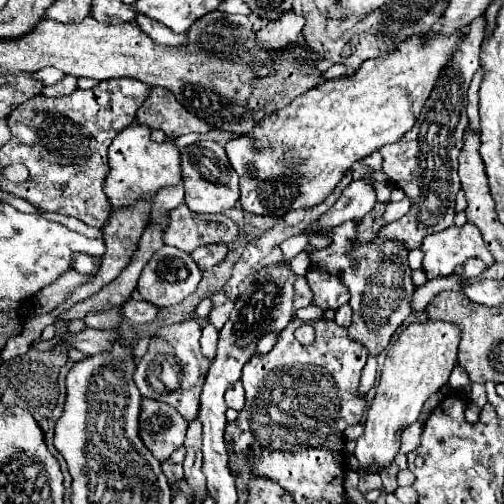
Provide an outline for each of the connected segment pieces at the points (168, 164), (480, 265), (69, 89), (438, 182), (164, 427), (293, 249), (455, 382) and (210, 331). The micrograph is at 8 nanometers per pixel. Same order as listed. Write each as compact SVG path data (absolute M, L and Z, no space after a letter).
M138 122L130 124L114 138L108 150L110 174L104 182L104 192L110 198L112 210L128 206L138 198L146 198L162 186L174 186L178 178L182 178L180 150L174 142L176 142L174 136L166 136L164 142L154 142L150 126L142 126Z
M470 258L464 262L462 266L462 276L464 278L472 278L472 276L478 276L482 270L486 268L486 264L482 260L476 260L476 258Z
M66 76L58 84L46 86L46 90L42 90L42 94L44 96L66 96L66 94L72 94L76 88L78 88L76 86L76 78L74 76Z
M476 18L470 24L464 42L460 44L458 52L452 56L450 64L444 68L414 128L406 132L400 142L386 144L378 150L384 158L382 172L388 176L392 184L400 186L406 192L406 196L412 200L410 212L398 218L396 222L384 226L380 230L380 238L396 238L404 242L406 248L412 250L422 244L422 238L446 230L454 220L454 200L460 188L458 152L462 148L462 136L468 124L466 90L472 82L474 72L480 68L480 46L484 40L484 28L486 28L484 18Z
M152 398L142 400L140 436L150 452L160 460L168 460L176 452L186 436L186 420L178 410Z
M303 232L300 235L295 235L285 240L281 245L282 249L282 259L285 262L290 263L290 261L302 250L305 249L308 244L308 233Z
M456 366L452 371L448 383L454 390L457 390L462 386L471 384L471 382L469 383L469 377L466 374L465 370L459 366Z
M208 325L202 329L201 350L202 354L210 361L216 356L218 337L219 332L213 325Z

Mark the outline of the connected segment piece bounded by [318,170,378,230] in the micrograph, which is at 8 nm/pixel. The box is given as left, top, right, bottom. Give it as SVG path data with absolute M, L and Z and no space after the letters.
M370 170L368 176L354 180L342 192L342 196L336 200L336 204L326 214L320 216L318 230L338 226L346 220L362 220L362 216L366 216L374 208L374 204L378 200L376 200L376 184L372 182L372 174L374 172Z

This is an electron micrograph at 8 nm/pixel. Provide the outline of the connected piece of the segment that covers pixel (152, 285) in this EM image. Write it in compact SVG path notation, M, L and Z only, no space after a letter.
M162 246L154 256L152 260L146 264L146 268L142 270L142 276L138 280L138 294L142 300L158 306L158 308L166 308L166 306L172 306L172 304L178 304L182 302L186 296L190 296L198 284L202 280L202 272L198 268L198 264L192 260L190 254L178 250L178 248L172 248L172 246Z

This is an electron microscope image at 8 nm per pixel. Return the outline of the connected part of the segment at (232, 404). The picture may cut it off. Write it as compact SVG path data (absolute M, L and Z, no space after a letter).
M238 382L238 384L234 384L234 386L230 386L228 390L226 390L226 404L228 404L228 408L234 408L234 410L242 410L242 406L244 406L244 390L242 390L242 384Z

